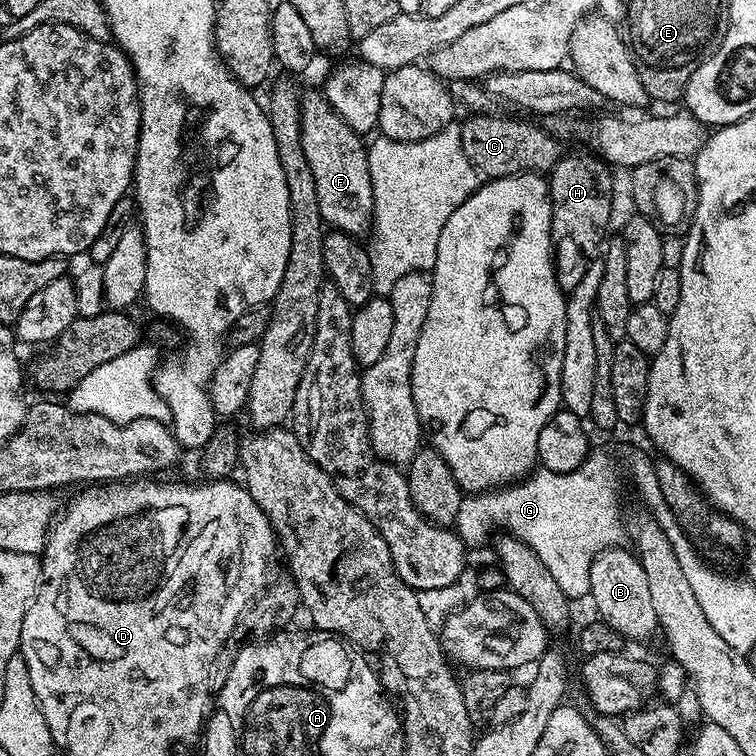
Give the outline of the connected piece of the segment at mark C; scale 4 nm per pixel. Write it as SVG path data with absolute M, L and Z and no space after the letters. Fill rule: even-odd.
M472 114L468 121L460 124L464 153L476 167L477 173L488 178L516 176L520 172L551 173L552 167L560 161L562 155L561 141L557 137L543 127L535 128L524 120L488 115Z

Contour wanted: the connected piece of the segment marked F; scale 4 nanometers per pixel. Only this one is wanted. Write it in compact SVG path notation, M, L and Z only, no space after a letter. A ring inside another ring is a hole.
M305 91L300 97L302 150L314 173L318 189L318 206L329 229L360 238L371 229L374 190L370 182L368 149L361 133L355 132L332 108L323 91Z

